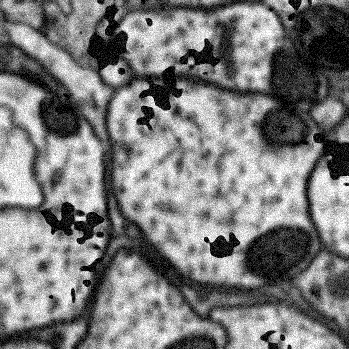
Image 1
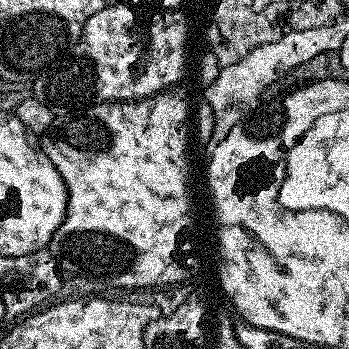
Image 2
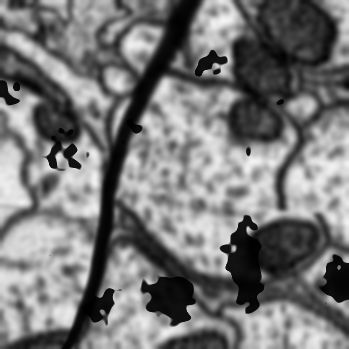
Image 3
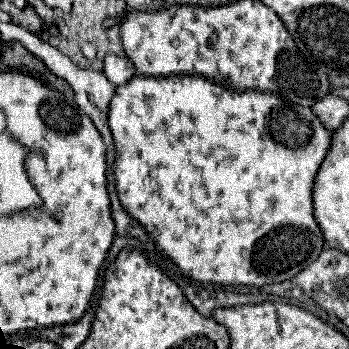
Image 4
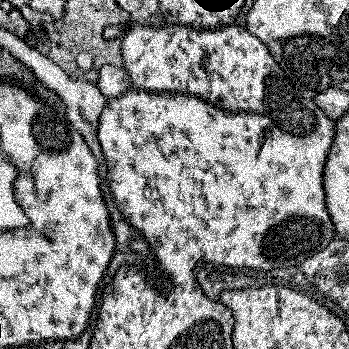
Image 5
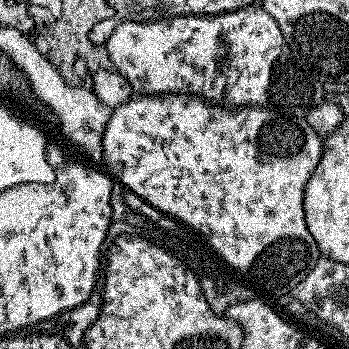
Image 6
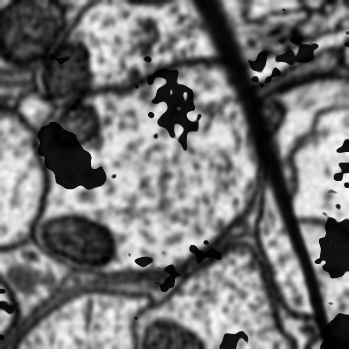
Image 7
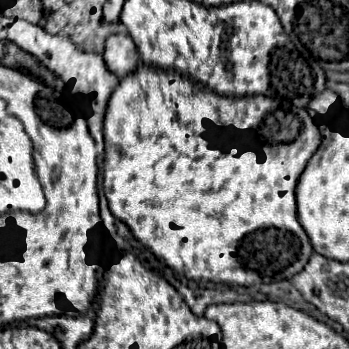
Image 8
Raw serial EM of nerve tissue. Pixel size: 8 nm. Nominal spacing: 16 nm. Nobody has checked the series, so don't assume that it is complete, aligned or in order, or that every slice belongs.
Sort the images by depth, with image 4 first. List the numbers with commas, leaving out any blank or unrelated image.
4, 5, 7, 6, 3, 1, 8, 2

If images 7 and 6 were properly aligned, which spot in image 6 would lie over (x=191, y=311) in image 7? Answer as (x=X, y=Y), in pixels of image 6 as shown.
(x=185, y=315)

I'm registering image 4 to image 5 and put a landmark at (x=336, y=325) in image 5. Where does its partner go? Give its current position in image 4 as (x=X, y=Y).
(x=342, y=344)

